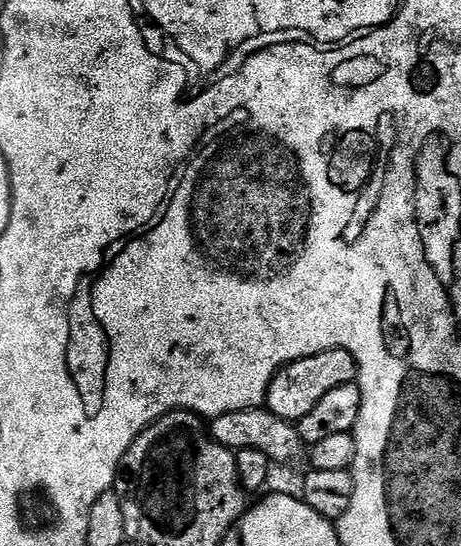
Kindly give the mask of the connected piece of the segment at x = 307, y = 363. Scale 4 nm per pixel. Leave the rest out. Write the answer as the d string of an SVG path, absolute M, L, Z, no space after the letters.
M319 350L314 356L306 356L281 365L268 386L266 408L274 416L295 424L318 404L318 400L322 400L322 396L326 396L326 392L331 392L342 384L356 382L357 378L356 361L354 356L350 356L350 352Z

